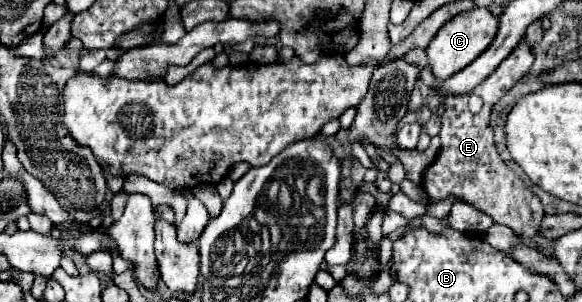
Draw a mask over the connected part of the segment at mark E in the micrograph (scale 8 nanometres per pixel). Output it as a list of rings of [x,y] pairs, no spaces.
[[[523,38],[513,48],[513,52],[497,66],[497,70],[489,78],[485,78],[481,86],[477,86],[477,90],[471,90],[469,94],[465,94],[465,98],[449,98],[449,102],[443,104],[445,114],[441,118],[443,122],[439,132],[443,146],[437,160],[423,174],[423,188],[433,200],[441,200],[453,194],[455,198],[473,204],[481,212],[489,214],[493,222],[505,224],[513,228],[515,234],[527,236],[533,242],[537,242],[539,252],[551,254],[555,240],[545,238],[539,232],[541,220],[545,216],[543,206],[539,198],[533,196],[533,192],[503,164],[493,144],[493,132],[489,130],[489,116],[493,104],[499,102],[499,98],[531,70],[533,60],[535,60],[533,48]]]

